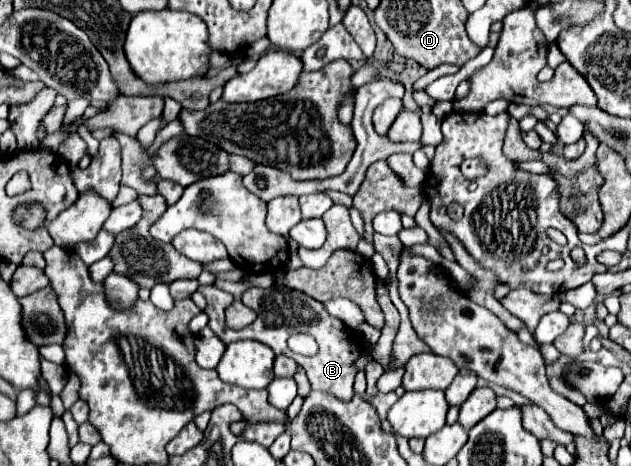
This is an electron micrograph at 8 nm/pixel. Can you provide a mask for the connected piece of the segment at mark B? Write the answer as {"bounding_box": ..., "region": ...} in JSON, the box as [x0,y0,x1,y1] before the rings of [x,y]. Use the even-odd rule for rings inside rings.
{"bounding_box":[197,286,363,402],"region":[[[199,286],[197,290],[207,300],[205,314],[209,316],[211,330],[225,344],[237,342],[237,340],[257,340],[257,342],[263,342],[263,344],[271,346],[275,354],[285,354],[285,356],[293,358],[299,366],[303,366],[303,370],[307,372],[307,378],[309,378],[313,390],[327,392],[327,394],[331,394],[331,396],[335,396],[337,400],[343,400],[343,402],[351,400],[351,396],[353,396],[353,378],[357,374],[355,360],[361,356],[363,348],[361,348],[359,338],[351,330],[347,330],[347,326],[339,318],[327,314],[325,306],[319,300],[315,300],[315,298],[311,298],[311,296],[307,296],[307,294],[299,292],[299,290],[291,290],[287,286],[285,288],[283,286],[251,288],[251,290],[247,290],[243,294],[241,300],[243,300],[245,306],[249,306],[249,308],[253,308],[257,312],[257,320],[251,326],[243,328],[243,330],[231,330],[225,324],[225,314],[223,312],[225,312],[227,306],[233,304],[233,296],[229,292],[223,292],[223,290],[215,288],[215,286]],[[299,332],[311,334],[317,340],[317,344],[319,344],[319,354],[317,356],[313,356],[313,358],[299,356],[299,354],[293,354],[287,348],[287,338],[291,334],[299,334]]]}

